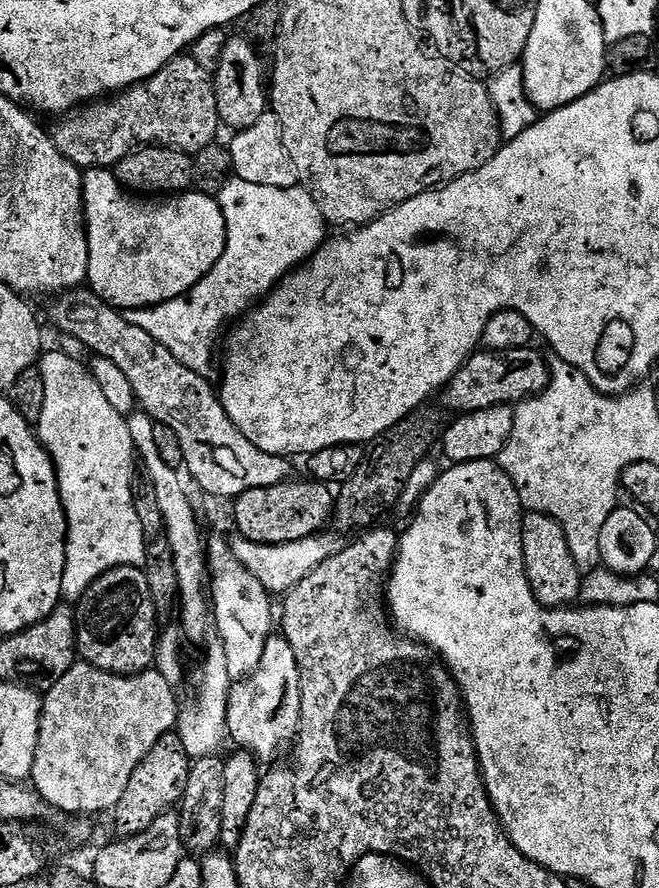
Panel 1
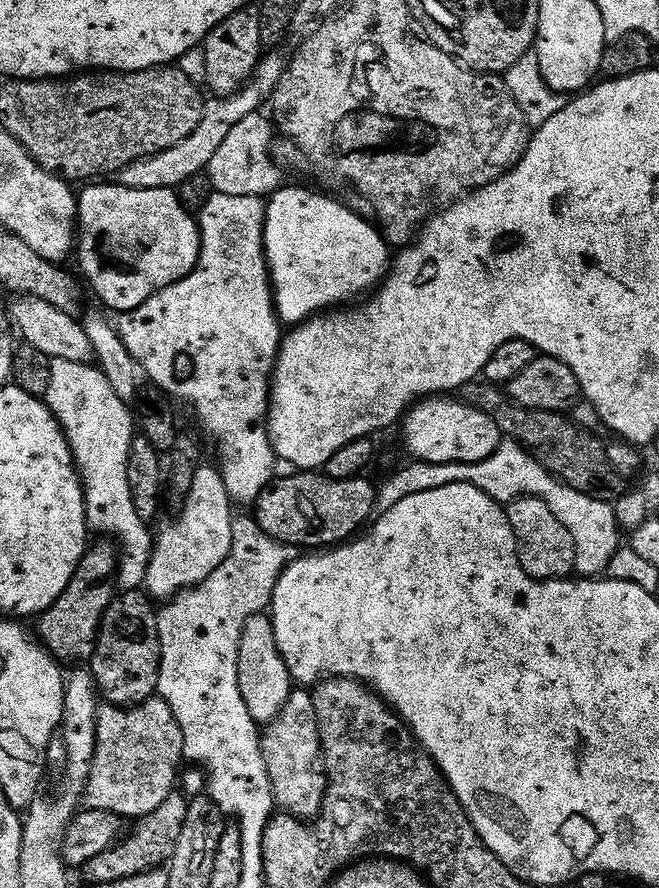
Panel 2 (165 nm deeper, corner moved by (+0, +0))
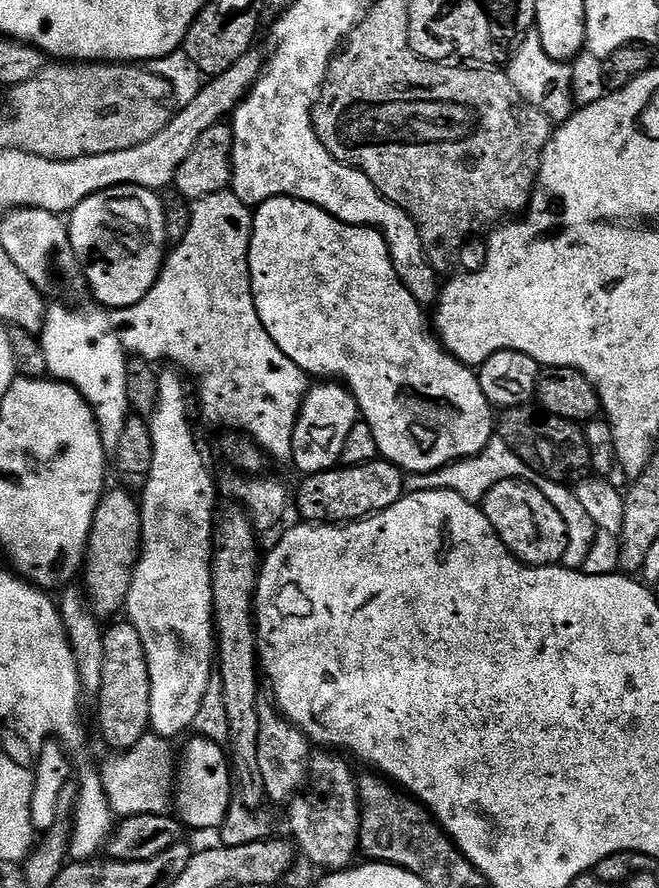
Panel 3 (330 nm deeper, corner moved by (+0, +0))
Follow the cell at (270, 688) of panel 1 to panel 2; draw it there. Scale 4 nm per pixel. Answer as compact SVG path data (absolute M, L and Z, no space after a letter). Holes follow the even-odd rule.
M292 691L278 718L274 718L274 722L263 729L260 745L277 805L287 815L295 816L301 822L315 821L324 807L328 776L324 772L320 731L311 691Z

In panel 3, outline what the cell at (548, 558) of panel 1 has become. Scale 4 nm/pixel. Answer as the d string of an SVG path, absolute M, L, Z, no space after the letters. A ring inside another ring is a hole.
M503 480L486 493L482 507L498 538L523 564L546 568L563 561L568 545L566 522L562 522L562 514L554 510L550 498L546 498L542 490L526 480Z

